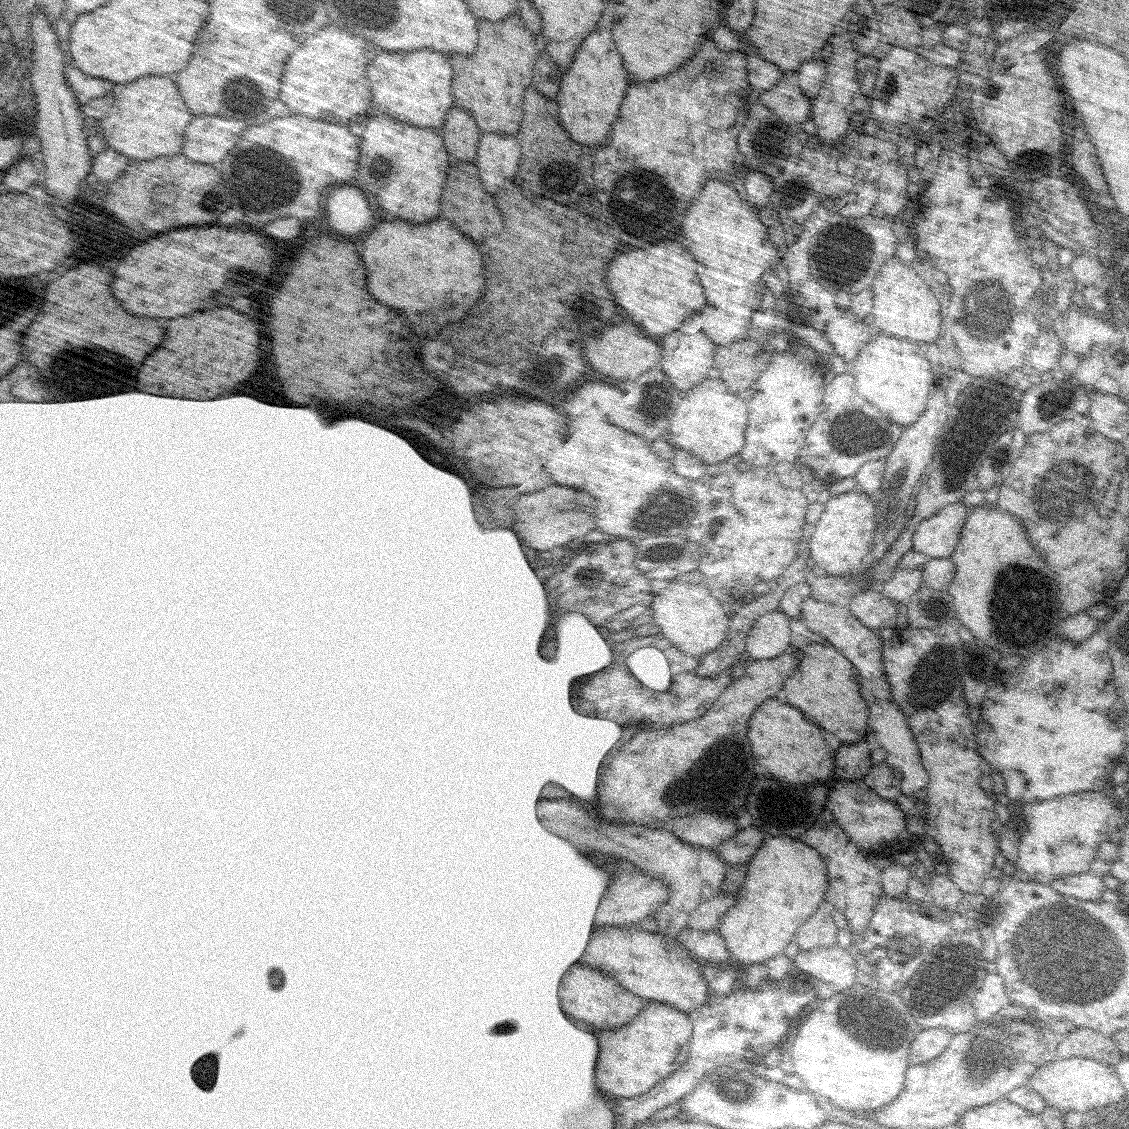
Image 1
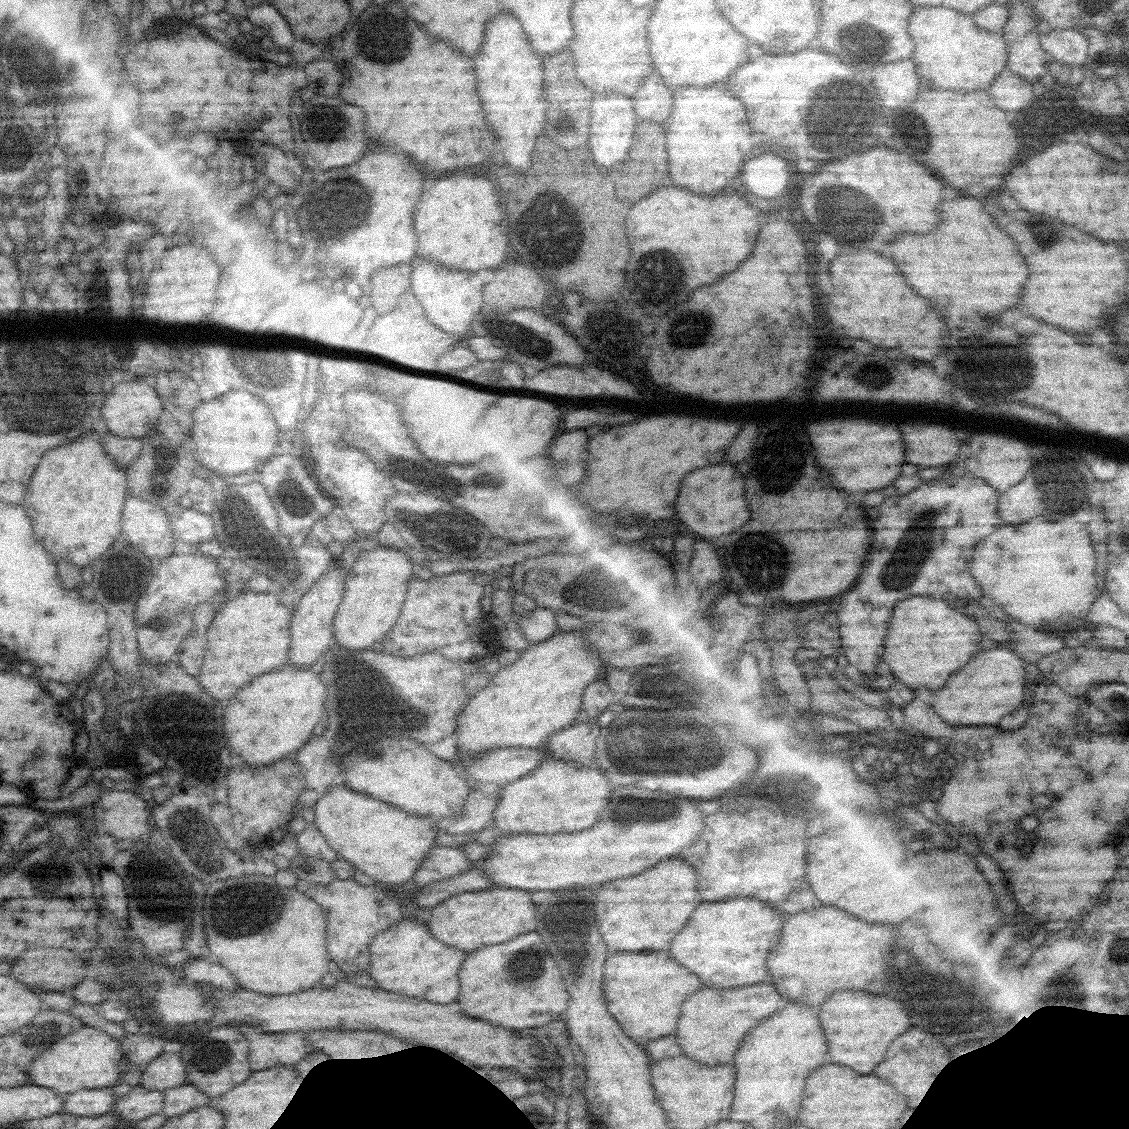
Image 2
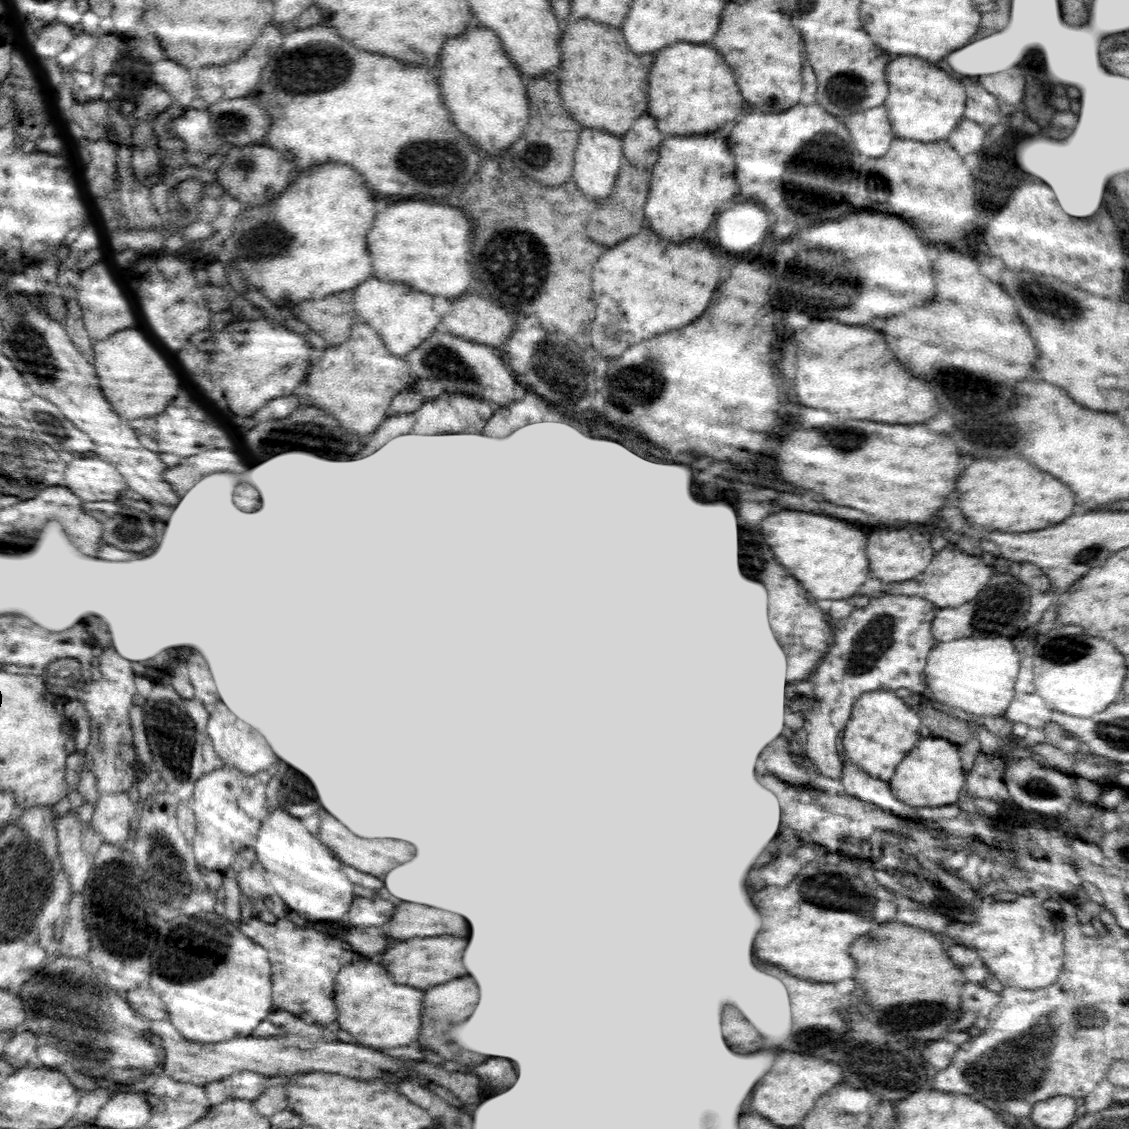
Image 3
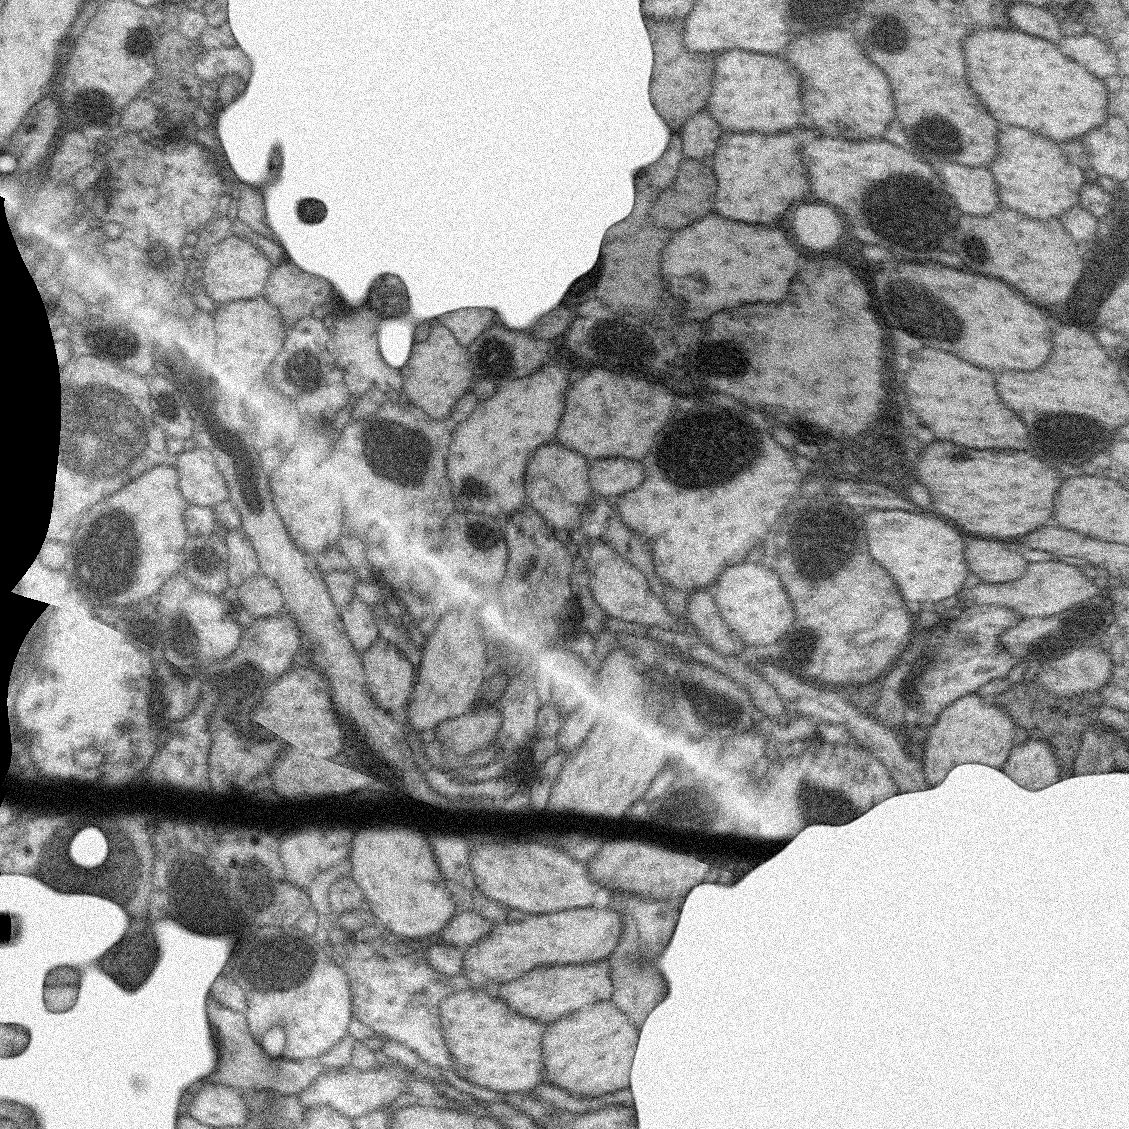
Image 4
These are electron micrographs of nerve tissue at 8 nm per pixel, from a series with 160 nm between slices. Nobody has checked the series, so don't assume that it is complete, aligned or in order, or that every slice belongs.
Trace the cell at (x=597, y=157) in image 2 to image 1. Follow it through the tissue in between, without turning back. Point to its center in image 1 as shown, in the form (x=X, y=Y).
(x=497, y=159)

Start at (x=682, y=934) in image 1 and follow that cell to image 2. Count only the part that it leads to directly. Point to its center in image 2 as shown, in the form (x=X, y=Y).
(x=442, y=863)

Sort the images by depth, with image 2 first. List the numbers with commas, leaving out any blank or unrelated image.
2, 3, 4, 1

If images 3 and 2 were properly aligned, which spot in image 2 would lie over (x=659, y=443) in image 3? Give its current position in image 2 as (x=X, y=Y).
(x=718, y=386)

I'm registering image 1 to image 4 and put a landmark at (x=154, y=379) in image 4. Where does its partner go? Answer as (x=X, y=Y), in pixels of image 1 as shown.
(x=1012, y=433)

